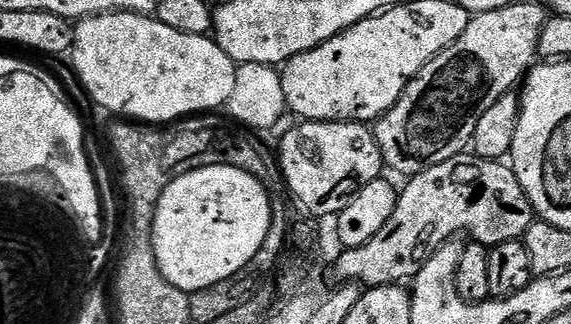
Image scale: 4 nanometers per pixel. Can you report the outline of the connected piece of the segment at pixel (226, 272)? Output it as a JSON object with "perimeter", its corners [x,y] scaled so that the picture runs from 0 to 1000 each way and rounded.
{"perimeter":[[[371,506],[361,519],[343,519],[299,559],[282,586],[282,608],[268,664],[264,750],[270,796],[284,855],[312,895],[336,907],[419,846],[468,735],[478,694],[471,590],[455,556],[440,537],[396,506]]]}

